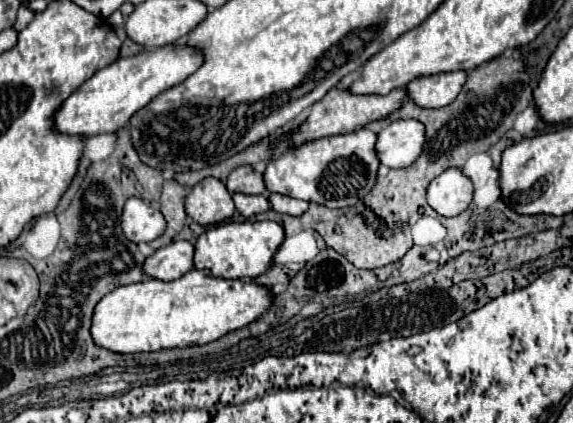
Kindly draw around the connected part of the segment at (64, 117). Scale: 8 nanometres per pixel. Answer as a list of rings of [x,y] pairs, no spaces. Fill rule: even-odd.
[[[186,41],[170,43],[154,51],[142,51],[134,57],[120,57],[112,65],[94,73],[78,91],[74,91],[56,113],[56,129],[66,135],[94,137],[122,129],[134,113],[146,107],[160,93],[186,81],[204,63],[204,53]]]

